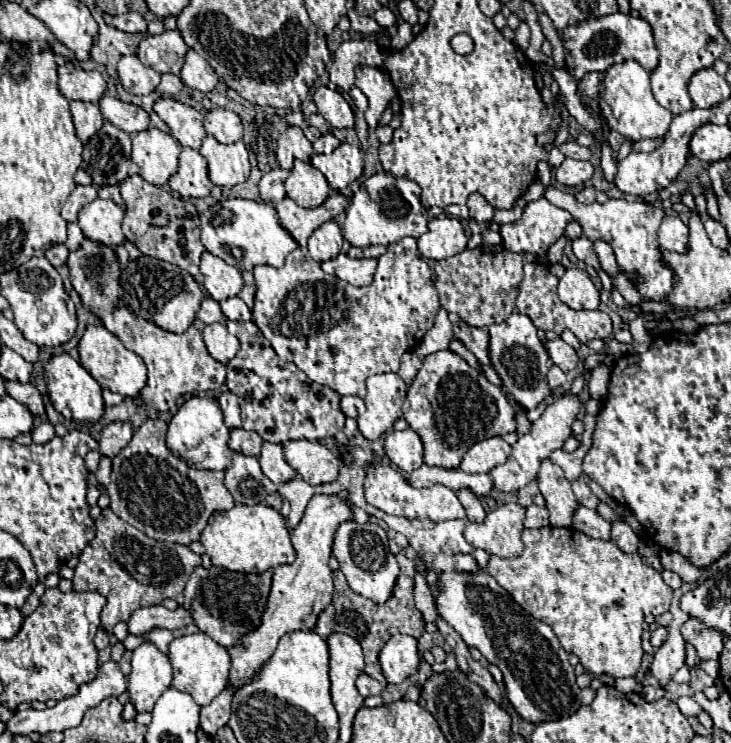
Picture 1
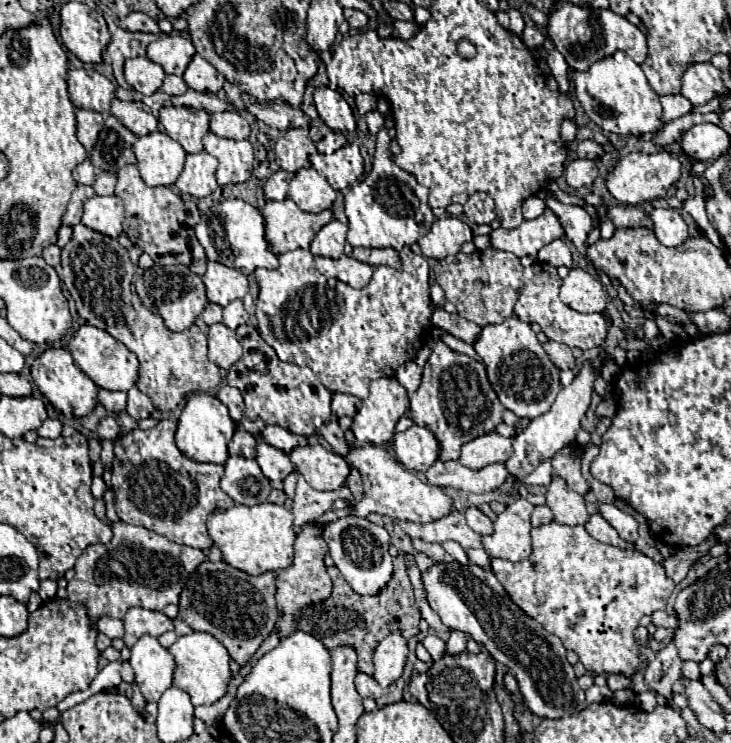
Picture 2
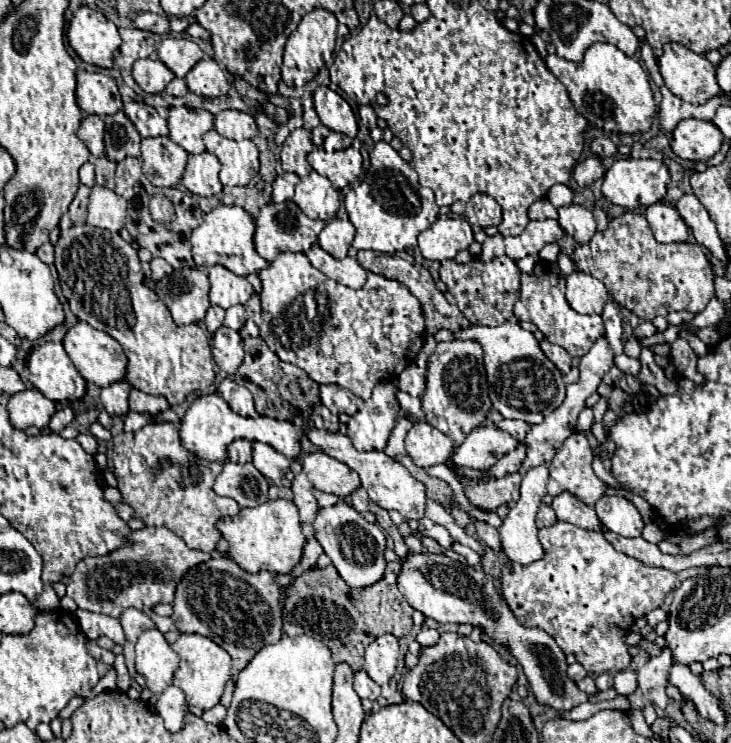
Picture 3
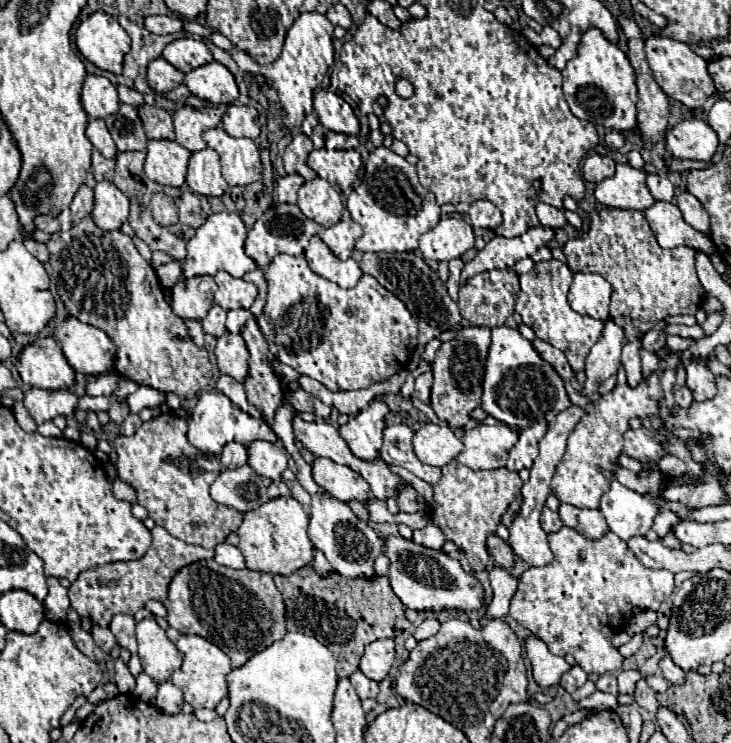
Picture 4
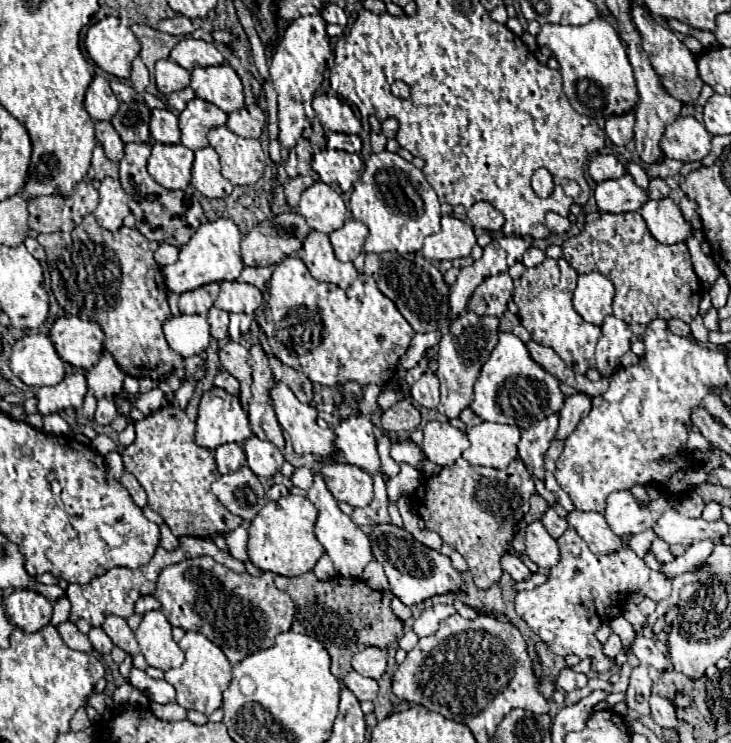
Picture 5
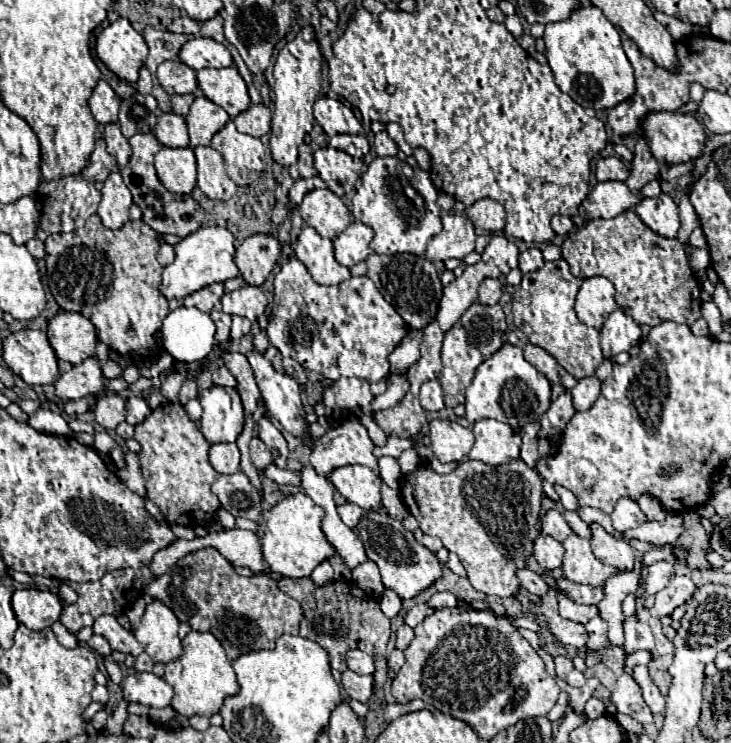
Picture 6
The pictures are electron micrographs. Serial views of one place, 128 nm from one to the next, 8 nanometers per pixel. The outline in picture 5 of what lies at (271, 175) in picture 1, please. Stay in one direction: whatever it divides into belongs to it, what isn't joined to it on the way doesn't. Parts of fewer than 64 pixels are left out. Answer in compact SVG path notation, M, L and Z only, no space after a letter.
M296 176L296 178L292 178L288 184L284 184L286 202L288 202L292 208L296 208L298 202L300 202L300 194L302 194L308 186L312 186L312 184L314 184L314 180L312 180L310 176Z

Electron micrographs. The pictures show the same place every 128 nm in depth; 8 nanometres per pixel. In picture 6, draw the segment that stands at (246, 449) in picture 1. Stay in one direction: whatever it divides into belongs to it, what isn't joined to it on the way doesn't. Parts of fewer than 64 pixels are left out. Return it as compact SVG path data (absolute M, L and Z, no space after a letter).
M212 444L210 464L218 474L236 474L240 470L240 450L236 444Z

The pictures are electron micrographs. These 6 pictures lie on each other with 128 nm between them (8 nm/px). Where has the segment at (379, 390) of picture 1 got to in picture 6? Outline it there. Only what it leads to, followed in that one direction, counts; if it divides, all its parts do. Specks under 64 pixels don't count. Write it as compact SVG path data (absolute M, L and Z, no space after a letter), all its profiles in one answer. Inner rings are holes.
M348 416L312 446L310 464L322 476L328 476L334 468L346 464L364 464L378 476L378 460L372 450L374 444L366 432L366 426L360 418ZM381 479L381 500L382 506L386 508L386 512L394 518L394 520L402 520L404 516L408 516L408 510L402 502L399 489L388 487Z

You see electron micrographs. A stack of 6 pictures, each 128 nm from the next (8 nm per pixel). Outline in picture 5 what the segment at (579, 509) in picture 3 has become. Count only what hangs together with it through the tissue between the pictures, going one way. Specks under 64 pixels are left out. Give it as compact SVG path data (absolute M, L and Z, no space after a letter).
M572 510L572 512L568 512L566 522L572 530L578 532L578 536L582 536L588 542L588 546L594 554L616 552L624 546L624 542L608 528L604 516L598 512Z

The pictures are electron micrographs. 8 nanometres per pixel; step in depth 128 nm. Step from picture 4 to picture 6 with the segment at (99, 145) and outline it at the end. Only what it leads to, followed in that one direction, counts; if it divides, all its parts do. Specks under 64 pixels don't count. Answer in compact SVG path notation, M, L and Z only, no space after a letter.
M106 124L104 126L104 142L106 142L106 150L116 156L118 166L124 168L128 164L128 158L132 154L128 140L122 136L120 128L116 124Z

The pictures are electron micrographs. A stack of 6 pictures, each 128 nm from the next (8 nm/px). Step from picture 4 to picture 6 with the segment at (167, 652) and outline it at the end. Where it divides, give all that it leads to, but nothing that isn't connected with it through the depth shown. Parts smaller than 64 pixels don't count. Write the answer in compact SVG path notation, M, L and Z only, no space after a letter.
M154 600L148 604L138 628L134 630L134 636L156 664L168 664L182 656L178 624L180 622L174 612L162 602Z

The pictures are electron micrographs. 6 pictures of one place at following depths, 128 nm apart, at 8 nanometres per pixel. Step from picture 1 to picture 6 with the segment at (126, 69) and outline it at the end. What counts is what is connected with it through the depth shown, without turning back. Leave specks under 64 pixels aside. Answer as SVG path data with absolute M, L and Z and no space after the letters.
M168 60L168 62L160 64L156 76L158 76L160 86L168 94L190 94L190 92L196 92L196 88L198 88L196 72L176 60Z

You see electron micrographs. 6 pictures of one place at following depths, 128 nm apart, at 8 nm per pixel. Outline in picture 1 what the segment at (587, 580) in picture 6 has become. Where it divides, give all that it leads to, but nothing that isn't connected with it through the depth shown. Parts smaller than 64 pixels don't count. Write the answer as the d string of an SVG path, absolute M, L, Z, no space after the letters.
M524 528L522 532L524 552L514 558L490 556L488 566L484 568L496 582L536 620L548 624L560 646L566 652L572 652L580 658L580 664L586 672L600 676L608 674L618 676L636 676L644 650L640 646L642 624L646 612L666 612L672 600L672 588L664 584L660 572L652 566L646 566L638 554L624 554L614 542L604 542L590 538L572 528Z

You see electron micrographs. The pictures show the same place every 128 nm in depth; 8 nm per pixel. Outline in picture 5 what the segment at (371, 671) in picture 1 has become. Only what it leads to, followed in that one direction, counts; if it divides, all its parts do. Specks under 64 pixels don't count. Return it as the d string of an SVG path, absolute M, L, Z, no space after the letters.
M314 572L296 578L276 576L276 588L284 590L296 602L296 616L292 630L316 638L332 656L332 674L342 680L352 670L352 656L368 646L386 648L396 640L396 626L400 618L392 612L390 590L372 590L358 578L336 576L332 580L318 580Z

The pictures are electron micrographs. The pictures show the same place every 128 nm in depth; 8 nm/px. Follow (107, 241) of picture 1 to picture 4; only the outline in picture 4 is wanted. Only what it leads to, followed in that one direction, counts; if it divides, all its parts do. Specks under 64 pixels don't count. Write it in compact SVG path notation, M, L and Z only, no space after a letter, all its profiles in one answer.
M108 180L98 182L94 188L92 220L102 230L118 230L128 218L130 200Z

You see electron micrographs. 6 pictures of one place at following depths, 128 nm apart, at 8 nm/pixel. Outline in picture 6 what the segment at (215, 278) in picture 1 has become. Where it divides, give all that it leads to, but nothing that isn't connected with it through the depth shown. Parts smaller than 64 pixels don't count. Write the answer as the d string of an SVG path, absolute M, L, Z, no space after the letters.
M242 286L232 292L224 292L220 298L222 312L232 316L244 316L248 320L256 320L266 310L266 296L258 286Z

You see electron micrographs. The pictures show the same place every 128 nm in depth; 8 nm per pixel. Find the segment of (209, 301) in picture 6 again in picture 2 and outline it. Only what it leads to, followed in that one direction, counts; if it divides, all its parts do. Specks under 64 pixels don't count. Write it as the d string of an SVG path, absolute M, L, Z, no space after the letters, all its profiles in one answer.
M154 264L152 268L144 270L142 276L134 276L134 290L140 296L142 304L154 312L162 316L166 328L170 328L172 332L182 332L188 326L194 324L194 320L200 316L200 312L204 310L204 306L208 304L206 298L206 286L200 280L198 274L194 274L190 268L186 266L160 266Z

